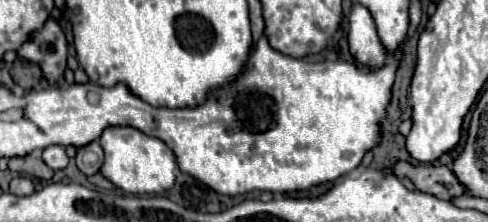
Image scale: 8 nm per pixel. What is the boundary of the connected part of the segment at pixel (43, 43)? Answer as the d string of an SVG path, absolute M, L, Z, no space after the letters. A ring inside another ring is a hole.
M49 18L41 30L33 32L31 40L25 42L17 50L17 54L25 60L39 64L45 80L49 82L49 86L53 86L63 76L63 72L67 68L65 34L61 32L59 24L53 18Z

